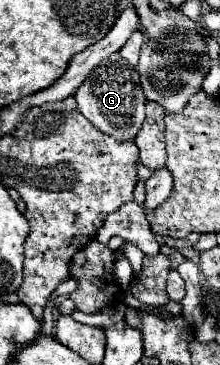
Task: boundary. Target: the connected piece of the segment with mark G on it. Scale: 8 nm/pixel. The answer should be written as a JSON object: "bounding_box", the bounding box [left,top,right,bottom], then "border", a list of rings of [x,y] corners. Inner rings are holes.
{"bounding_box":[75,53,147,141],"border":[[[119,53],[111,55],[97,69],[93,69],[93,73],[75,91],[75,99],[77,99],[79,111],[91,121],[91,125],[97,125],[101,133],[117,141],[135,141],[145,121],[147,99],[139,85],[139,73],[133,65],[125,63],[125,59],[121,59]]]}

